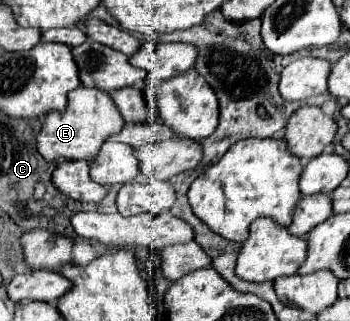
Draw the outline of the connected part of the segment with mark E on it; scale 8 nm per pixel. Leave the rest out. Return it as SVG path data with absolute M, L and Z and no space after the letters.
M77 87L75 91L69 93L67 107L65 111L51 111L45 117L43 129L37 133L37 151L45 161L91 161L103 141L109 135L115 135L123 127L123 117L119 115L117 107L113 105L109 93L97 91L97 89L87 89L87 87Z

